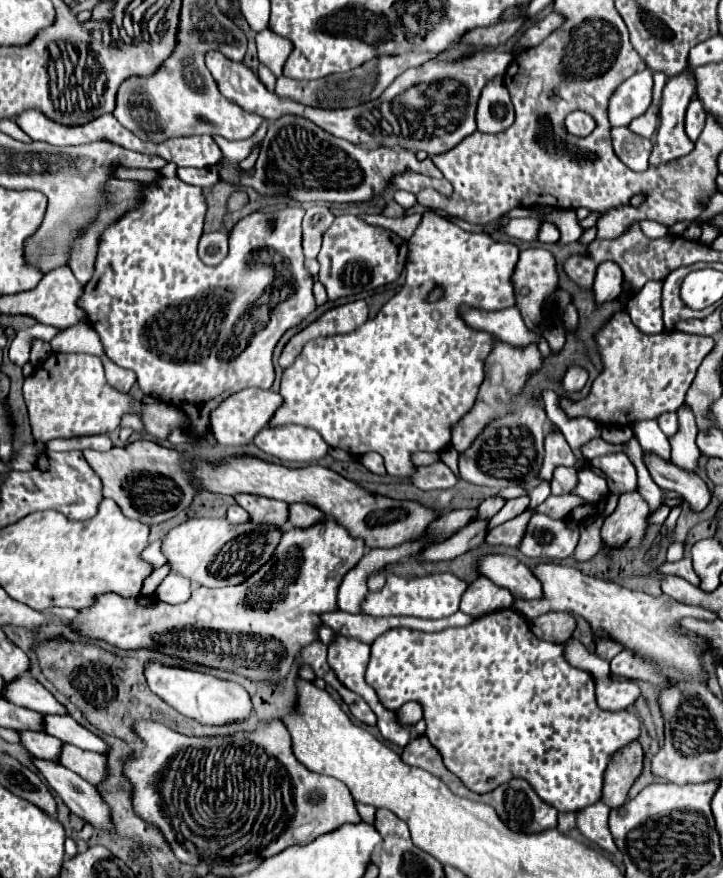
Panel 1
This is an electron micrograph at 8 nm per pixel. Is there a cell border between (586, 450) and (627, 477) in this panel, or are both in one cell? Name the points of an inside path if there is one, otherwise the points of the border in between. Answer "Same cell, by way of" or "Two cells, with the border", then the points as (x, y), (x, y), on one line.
Two cells, with the border (586, 463), (592, 461), (593, 459), (602, 457), (606, 454), (612, 454), (614, 452), (626, 452)

